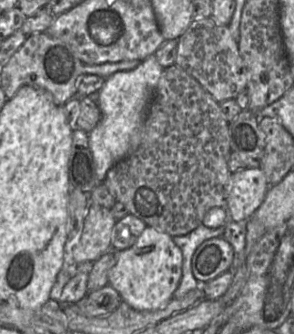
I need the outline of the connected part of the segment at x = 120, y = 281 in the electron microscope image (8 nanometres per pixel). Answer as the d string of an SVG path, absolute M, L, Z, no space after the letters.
M148 226L130 248L117 253L117 262L109 271L109 285L132 308L157 310L164 307L172 298L182 277L183 254L166 232Z

